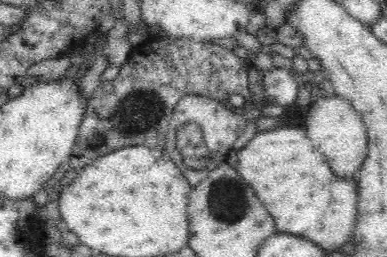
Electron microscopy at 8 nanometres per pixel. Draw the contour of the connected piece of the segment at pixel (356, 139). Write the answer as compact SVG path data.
M335 95L317 98L310 104L305 129L309 140L321 143L325 155L333 157L333 163L329 165L335 175L353 177L361 169L368 155L367 130L361 114L347 100Z

